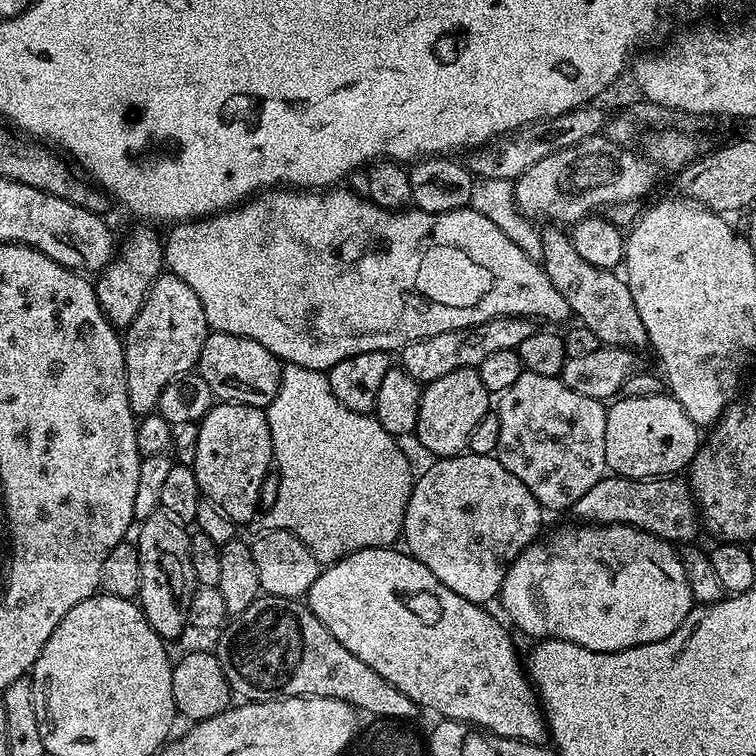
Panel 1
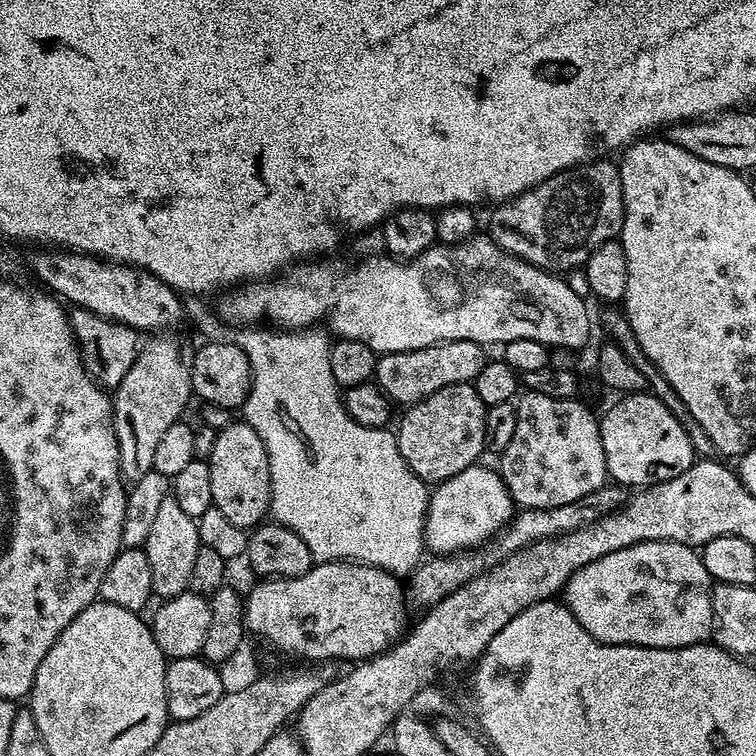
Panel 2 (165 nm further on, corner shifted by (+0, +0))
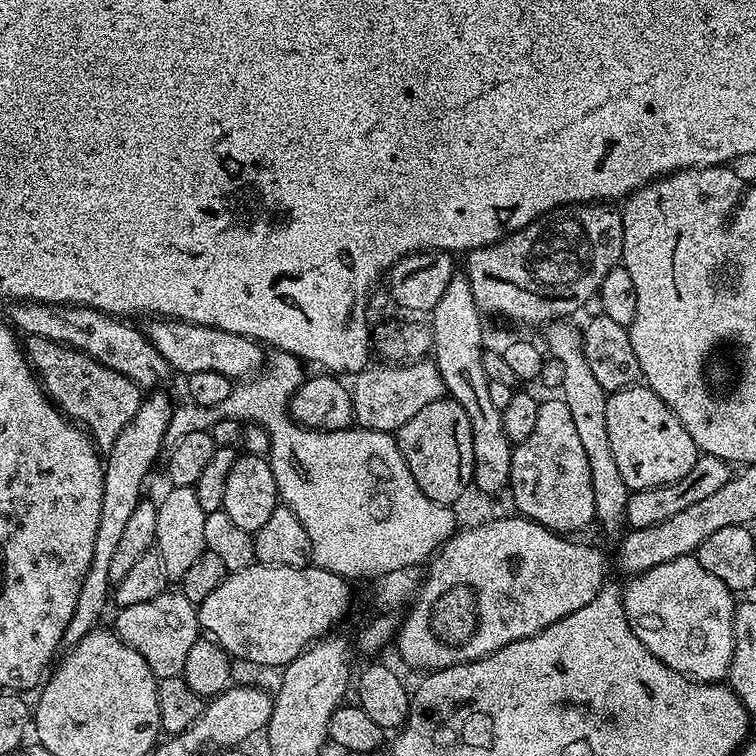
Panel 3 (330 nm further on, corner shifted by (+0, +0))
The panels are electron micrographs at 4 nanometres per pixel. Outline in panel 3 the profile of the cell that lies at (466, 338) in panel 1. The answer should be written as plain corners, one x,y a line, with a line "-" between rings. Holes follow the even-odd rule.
435,359
410,360
407,362
379,362
355,373
351,381
354,421
359,427
375,432
399,432
422,406
441,399
445,395
442,374
438,374

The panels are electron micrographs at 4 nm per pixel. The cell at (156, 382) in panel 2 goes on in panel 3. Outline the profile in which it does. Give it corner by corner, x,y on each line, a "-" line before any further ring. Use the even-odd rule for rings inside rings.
164,390
153,391
141,399
138,414
134,414
134,418
130,418
130,422
126,422
126,430
122,430
122,434
118,434
114,446
107,449
106,463
103,465
102,514
98,514
98,534
94,534
94,558
90,558
90,566
86,570
84,581
78,590
78,606
74,606
74,618
70,618
70,622
64,631
63,643
65,645
71,646
77,644
82,638
86,638
86,634
90,634
92,629
101,623
100,615
103,614
108,600
110,604
110,585
112,584
110,561
114,558
118,541
122,539
122,533
128,523
128,519
130,519
130,514
134,514
134,510
141,502
142,493
140,493
140,490
144,486
144,479
147,478
148,471
155,466
156,459
160,456
160,451
162,451
162,456
166,448
164,435
166,434
166,426
170,426
174,401
166,393
160,391

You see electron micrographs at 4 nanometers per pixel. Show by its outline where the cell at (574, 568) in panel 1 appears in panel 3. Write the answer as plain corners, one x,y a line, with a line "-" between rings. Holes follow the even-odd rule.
695,555
674,558
670,562
662,562
662,566
654,566
650,570
633,575
632,580
622,588
624,597
624,613
628,619
630,630
666,666
678,670
683,676
691,676
696,682
720,682
728,675
728,667
734,654
734,614
737,597
710,570
706,570
697,562

